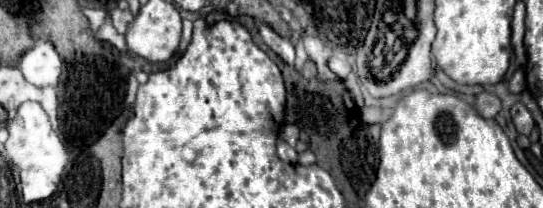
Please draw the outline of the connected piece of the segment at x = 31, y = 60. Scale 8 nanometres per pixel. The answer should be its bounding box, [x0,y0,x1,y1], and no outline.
[19,41,61,87]

